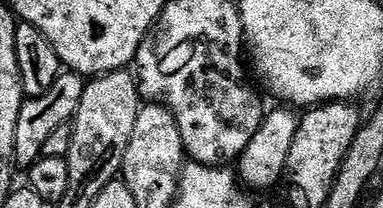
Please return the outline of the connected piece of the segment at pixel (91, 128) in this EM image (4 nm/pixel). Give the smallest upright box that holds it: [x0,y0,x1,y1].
[67,67,142,171]

